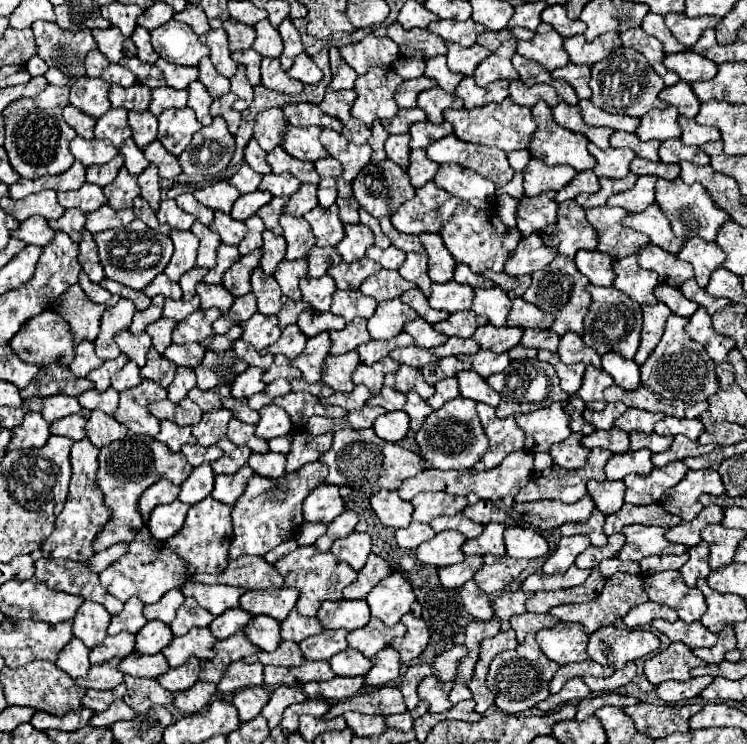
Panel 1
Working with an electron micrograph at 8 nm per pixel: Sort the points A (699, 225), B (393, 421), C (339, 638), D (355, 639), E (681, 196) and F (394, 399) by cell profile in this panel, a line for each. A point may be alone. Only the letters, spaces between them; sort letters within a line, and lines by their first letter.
A E
B
C
D
F

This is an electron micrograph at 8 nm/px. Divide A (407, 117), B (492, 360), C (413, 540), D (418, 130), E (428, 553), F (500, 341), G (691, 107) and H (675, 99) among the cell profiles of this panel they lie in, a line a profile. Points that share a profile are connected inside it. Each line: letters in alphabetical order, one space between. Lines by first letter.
A
B
C
D
E
F
G H

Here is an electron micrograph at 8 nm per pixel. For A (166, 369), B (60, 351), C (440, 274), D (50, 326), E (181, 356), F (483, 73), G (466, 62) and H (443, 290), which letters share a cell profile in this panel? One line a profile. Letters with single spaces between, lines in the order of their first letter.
A
B D
C
E
F
G
H

